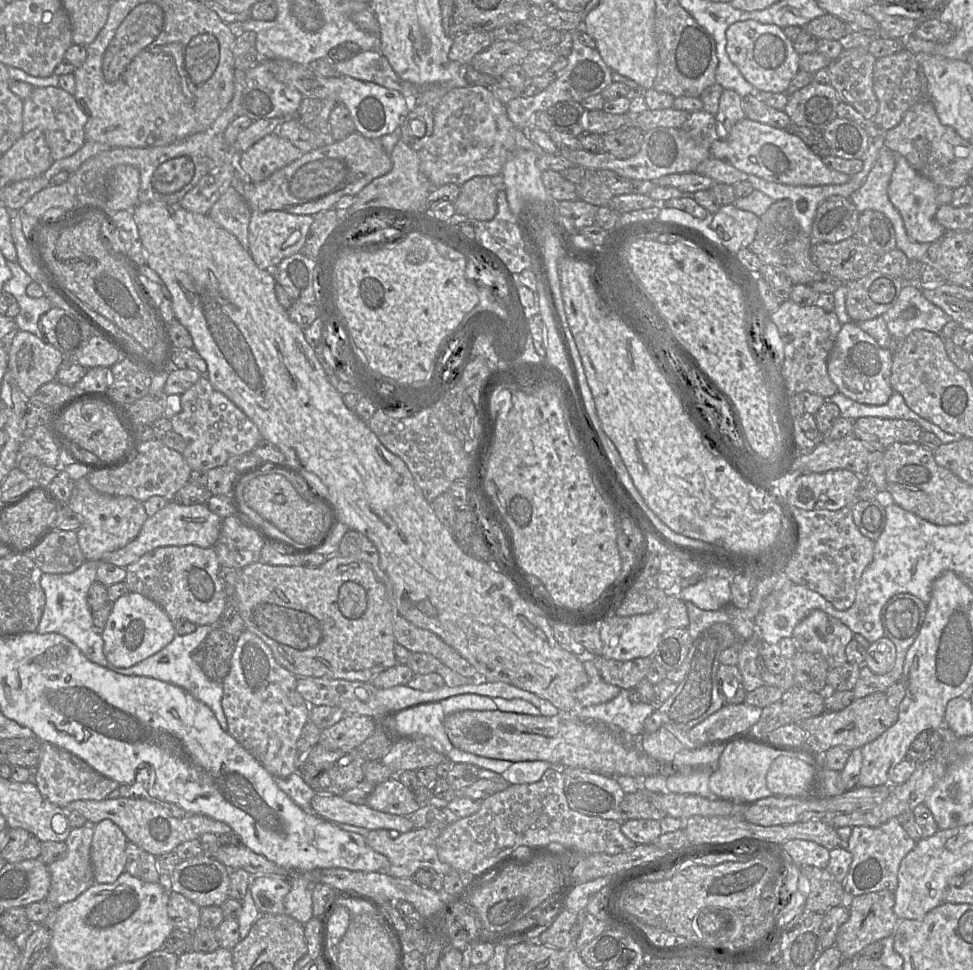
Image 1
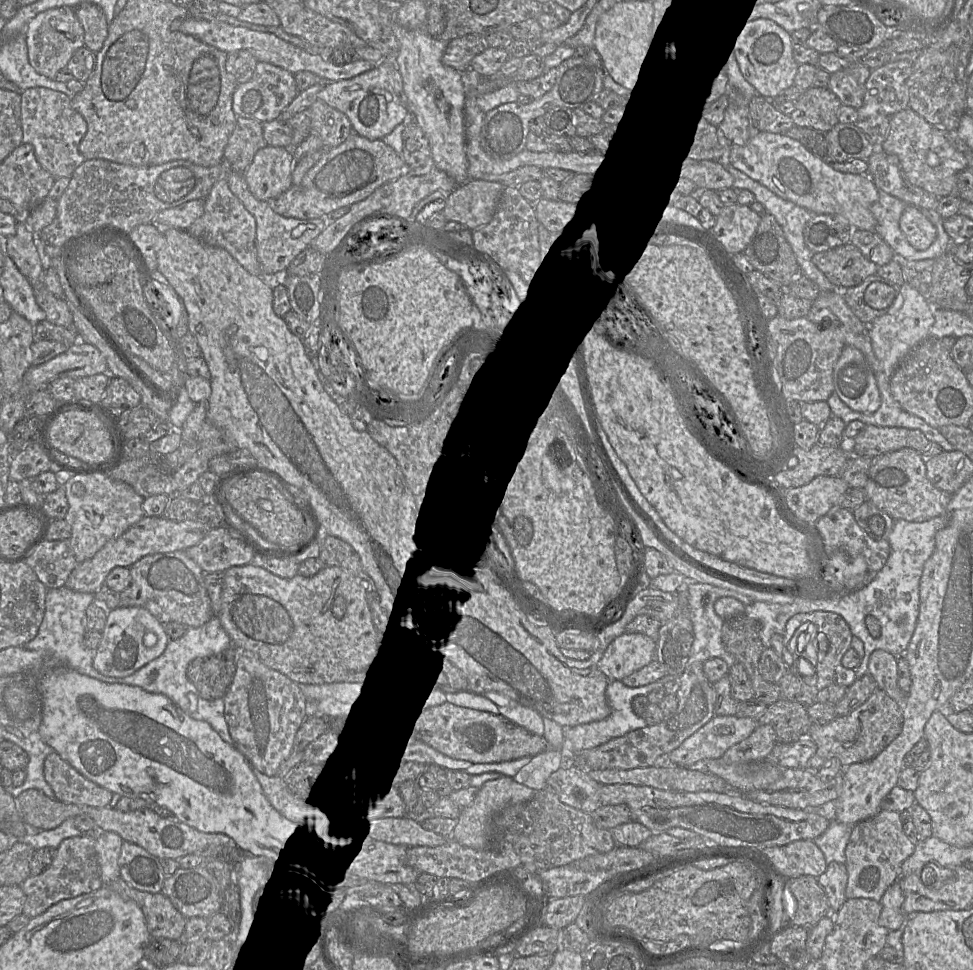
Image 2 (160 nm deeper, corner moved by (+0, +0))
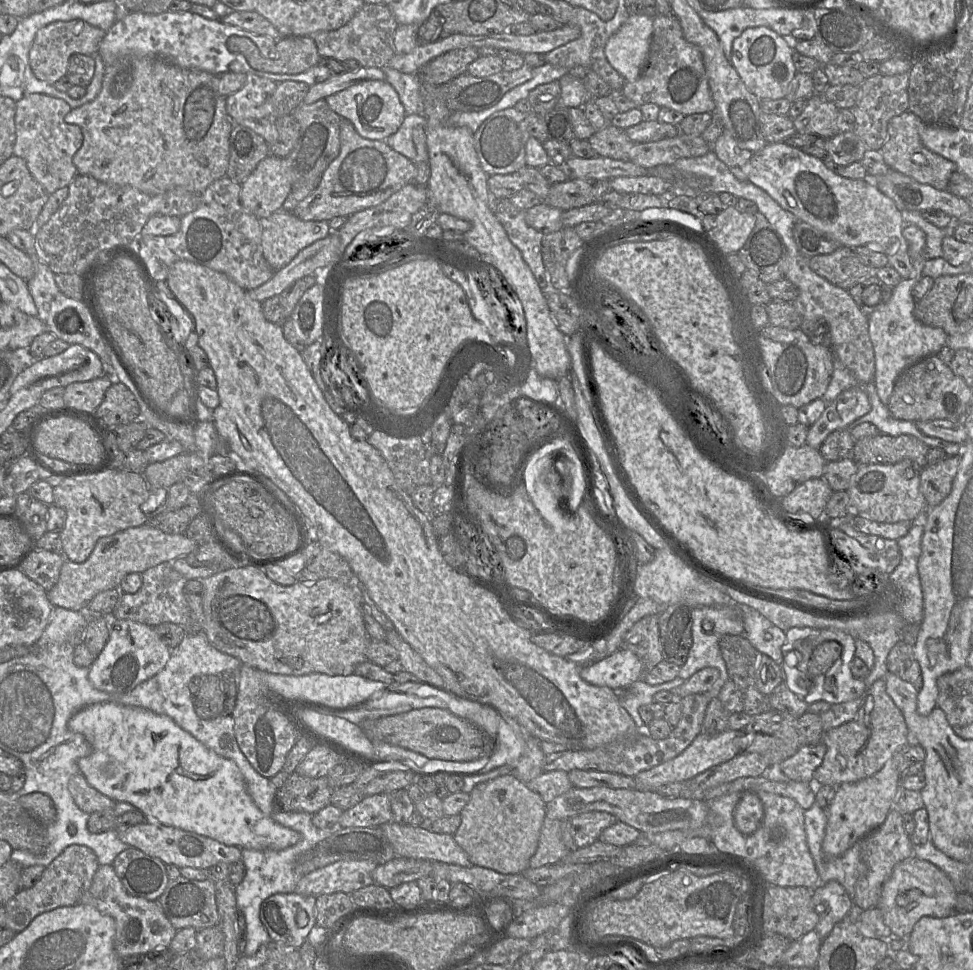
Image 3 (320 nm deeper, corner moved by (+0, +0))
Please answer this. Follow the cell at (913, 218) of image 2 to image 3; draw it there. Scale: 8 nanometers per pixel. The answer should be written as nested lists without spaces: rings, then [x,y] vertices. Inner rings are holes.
[[[904,223],[902,235],[909,245],[909,256],[913,265],[911,276],[908,279],[902,279],[893,288],[892,296],[885,306],[868,316],[869,337],[875,355],[874,384],[881,402],[885,405],[889,403],[899,376],[918,361],[931,355],[937,355],[946,346],[948,337],[943,329],[926,326],[916,320],[913,315],[916,300],[911,291],[923,276],[922,271],[926,259],[922,256],[922,251],[926,244],[926,234],[916,225]]]

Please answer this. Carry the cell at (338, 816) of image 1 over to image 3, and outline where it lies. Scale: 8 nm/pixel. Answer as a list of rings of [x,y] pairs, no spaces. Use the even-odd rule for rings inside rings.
[[[387,822],[380,830],[393,847],[396,856],[433,862],[471,866],[466,852],[453,835],[438,834],[408,823]]]

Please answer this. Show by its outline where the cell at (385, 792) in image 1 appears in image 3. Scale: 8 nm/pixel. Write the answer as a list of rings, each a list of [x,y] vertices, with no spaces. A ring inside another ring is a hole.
[[[389,794],[366,796],[355,806],[343,811],[340,828],[348,827],[380,827],[392,821],[392,810]]]

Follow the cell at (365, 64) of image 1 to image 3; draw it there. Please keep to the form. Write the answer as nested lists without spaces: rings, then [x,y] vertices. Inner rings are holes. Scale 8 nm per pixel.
[[[167,11],[161,14],[130,12],[122,20],[115,21],[106,32],[99,46],[100,55],[105,66],[114,63],[118,58],[136,56],[161,59],[183,69],[195,69],[220,76],[228,71],[251,73],[276,83],[285,81],[303,82],[308,86],[324,82],[333,72],[322,63],[299,74],[275,74],[253,68],[242,54],[229,51],[227,41],[230,37],[246,37],[268,59],[277,57],[277,42],[264,35],[256,35],[236,26],[225,24],[220,20],[213,21],[191,11]]]

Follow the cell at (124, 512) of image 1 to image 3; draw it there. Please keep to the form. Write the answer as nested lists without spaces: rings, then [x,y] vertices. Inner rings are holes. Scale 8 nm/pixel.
[[[107,469],[96,474],[64,478],[58,486],[53,487],[53,496],[54,504],[66,512],[65,524],[60,531],[65,559],[75,563],[82,563],[88,559],[100,538],[148,523],[148,517],[141,510],[141,505],[148,494],[149,484],[144,475],[133,472]]]

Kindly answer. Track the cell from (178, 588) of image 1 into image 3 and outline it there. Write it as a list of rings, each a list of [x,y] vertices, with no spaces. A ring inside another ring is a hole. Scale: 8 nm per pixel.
[[[163,562],[141,573],[142,586],[133,594],[121,593],[111,619],[132,620],[151,627],[171,622],[186,626],[189,623],[190,608],[185,596],[187,579],[173,568],[172,562]]]

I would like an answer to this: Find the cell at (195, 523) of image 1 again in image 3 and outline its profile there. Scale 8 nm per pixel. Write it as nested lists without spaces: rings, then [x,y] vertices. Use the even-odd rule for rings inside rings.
[[[144,524],[127,528],[111,536],[100,538],[88,559],[82,563],[66,560],[57,583],[47,591],[53,606],[74,611],[86,611],[91,600],[100,592],[117,588],[129,573],[142,573],[163,562],[172,562],[196,549],[197,543],[185,534],[167,534]]]

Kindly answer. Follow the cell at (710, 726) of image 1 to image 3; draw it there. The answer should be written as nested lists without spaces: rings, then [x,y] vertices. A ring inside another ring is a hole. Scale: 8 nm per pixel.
[[[727,729],[724,732],[709,735],[701,732],[693,742],[678,756],[659,764],[649,770],[642,771],[634,776],[635,789],[652,791],[668,783],[688,781],[709,768],[722,764],[735,757],[739,750],[739,735],[741,731]]]

